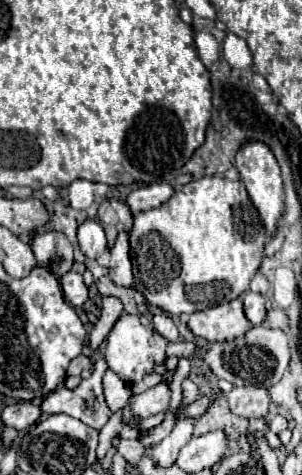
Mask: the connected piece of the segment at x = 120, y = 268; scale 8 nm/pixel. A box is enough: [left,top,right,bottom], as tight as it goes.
[110,233,132,287]

